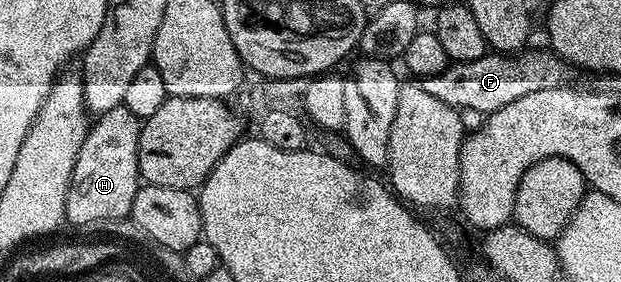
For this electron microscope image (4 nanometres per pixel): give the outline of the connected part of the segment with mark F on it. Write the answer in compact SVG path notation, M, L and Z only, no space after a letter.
M550 48L531 49L504 55L498 51L489 51L481 59L457 61L448 64L445 71L432 77L422 78L421 84L429 95L441 99L441 103L451 106L456 111L472 109L478 115L486 115L505 107L505 103L513 103L521 99L521 95L529 95L533 91L558 89L563 77L565 61Z

